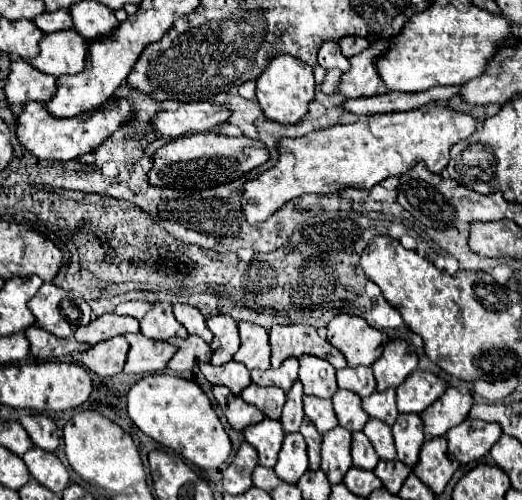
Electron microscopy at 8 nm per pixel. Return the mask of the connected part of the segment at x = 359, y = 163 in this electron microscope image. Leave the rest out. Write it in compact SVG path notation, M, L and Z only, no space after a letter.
M432 103L414 111L370 115L356 123L332 125L300 139L282 139L278 145L278 163L260 177L244 183L244 215L248 223L260 223L286 201L304 193L336 193L340 187L370 189L386 177L410 171L418 161L426 163L428 171L442 173L450 159L450 147L474 131L476 119L472 115Z

